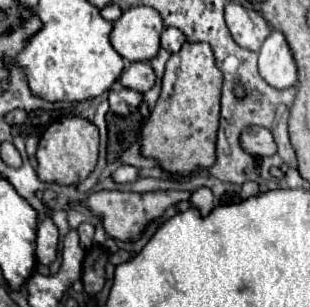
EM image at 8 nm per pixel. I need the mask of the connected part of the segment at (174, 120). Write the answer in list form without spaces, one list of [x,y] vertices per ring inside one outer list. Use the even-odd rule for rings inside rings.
[[[186,43],[178,53],[174,53],[166,65],[166,73],[162,79],[160,99],[150,113],[148,123],[142,125],[142,155],[158,159],[160,167],[178,175],[190,175],[196,169],[206,169],[214,165],[214,149],[216,149],[216,131],[220,117],[220,89],[222,89],[222,73],[214,63],[214,53],[206,43]]]

